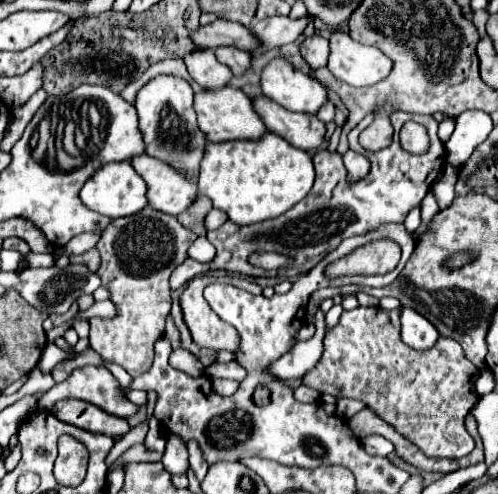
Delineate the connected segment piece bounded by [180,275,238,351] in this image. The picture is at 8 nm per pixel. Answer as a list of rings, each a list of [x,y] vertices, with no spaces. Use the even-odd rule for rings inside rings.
[[[210,275],[194,277],[180,295],[180,307],[184,323],[190,329],[192,341],[208,349],[226,349],[232,351],[238,347],[238,333],[234,327],[224,323],[208,305],[202,291],[212,283]]]

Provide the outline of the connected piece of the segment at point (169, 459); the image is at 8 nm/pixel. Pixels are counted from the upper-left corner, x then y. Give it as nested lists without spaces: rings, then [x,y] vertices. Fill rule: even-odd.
[[[168,437],[166,441],[166,451],[162,457],[162,465],[172,473],[172,475],[186,475],[188,473],[188,451],[186,445],[178,437]]]

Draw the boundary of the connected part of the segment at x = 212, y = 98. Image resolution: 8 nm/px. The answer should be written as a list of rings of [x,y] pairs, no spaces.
[[[224,87],[220,91],[200,91],[194,97],[194,109],[198,113],[198,125],[206,133],[208,141],[236,141],[236,139],[260,139],[268,133],[262,117],[252,107],[252,99],[238,87]]]

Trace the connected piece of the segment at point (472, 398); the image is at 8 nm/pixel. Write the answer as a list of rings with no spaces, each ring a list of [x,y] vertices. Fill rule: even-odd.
[[[356,307],[344,311],[340,323],[324,337],[324,353],[318,365],[304,375],[304,385],[338,397],[360,399],[368,409],[378,413],[382,421],[392,425],[400,435],[416,443],[428,457],[458,459],[474,449],[474,439],[464,429],[464,415],[478,401],[474,383],[478,369],[462,351],[462,345],[450,337],[440,337],[434,347],[418,353],[400,337],[400,311],[384,311],[380,307]]]

